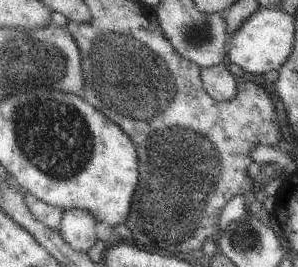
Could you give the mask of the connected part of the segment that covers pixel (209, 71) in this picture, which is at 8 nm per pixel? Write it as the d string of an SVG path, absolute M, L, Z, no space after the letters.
M221 63L209 68L201 68L201 80L205 92L217 102L229 102L237 94L237 77Z

